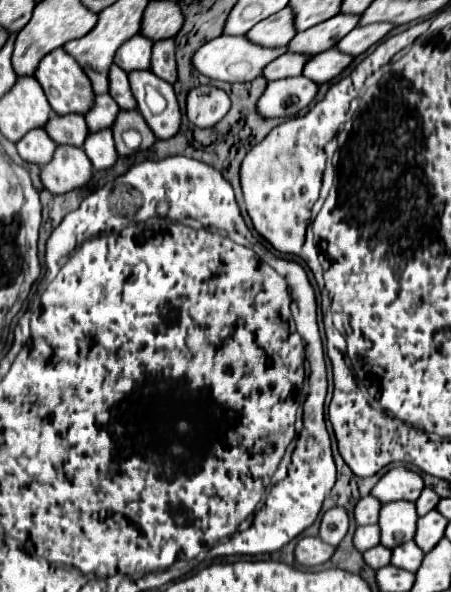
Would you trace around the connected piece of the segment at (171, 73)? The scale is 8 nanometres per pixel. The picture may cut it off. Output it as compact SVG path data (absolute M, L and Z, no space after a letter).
M171 38L157 40L153 44L151 60L153 60L151 70L159 78L165 78L169 84L173 84L177 80L177 70L175 70L175 44L173 44Z

